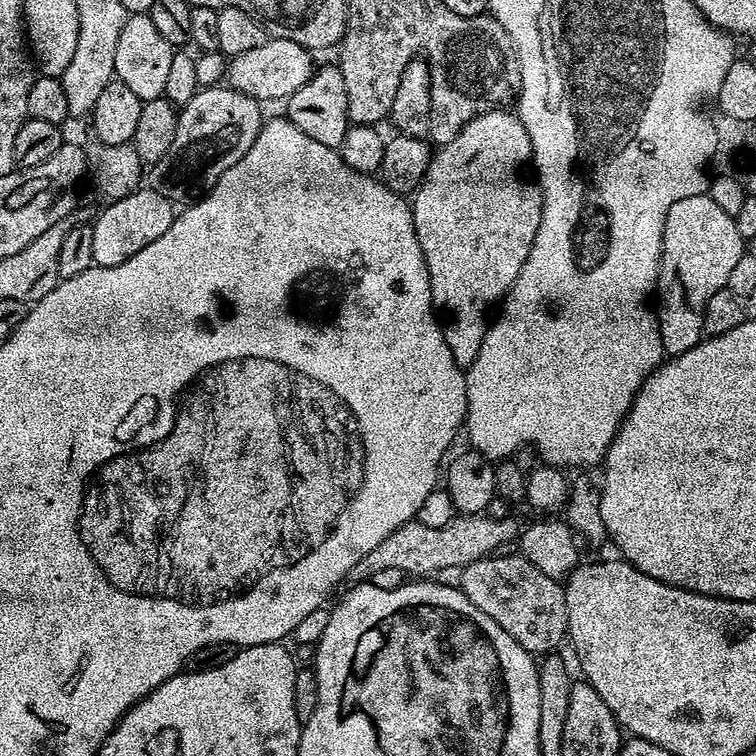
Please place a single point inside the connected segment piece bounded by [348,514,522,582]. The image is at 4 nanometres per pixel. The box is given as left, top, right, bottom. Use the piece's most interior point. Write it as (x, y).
(419, 551)

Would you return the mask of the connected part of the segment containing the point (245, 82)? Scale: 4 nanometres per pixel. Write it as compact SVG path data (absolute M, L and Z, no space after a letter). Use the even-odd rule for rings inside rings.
M265 38L262 46L255 50L246 50L246 54L238 54L227 61L226 84L229 88L237 88L242 94L252 96L255 100L280 100L294 95L306 83L314 71L313 53L307 48L298 46L298 42L286 38Z

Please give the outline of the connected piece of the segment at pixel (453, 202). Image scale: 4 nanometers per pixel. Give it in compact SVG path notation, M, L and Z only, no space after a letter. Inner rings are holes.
M512 110L487 112L478 118L474 118L449 144L443 145L431 157L428 168L424 172L424 177L410 200L412 217L414 218L414 234L418 234L418 246L422 246L422 258L426 262L426 270L430 278L432 306L442 321L446 346L450 350L450 354L454 354L454 358L461 366L470 365L474 362L474 358L478 358L478 346L482 346L484 335L490 323L490 317L493 315L498 302L503 300L505 294L508 293L508 288L514 282L514 278L518 278L518 274L522 270L522 262L526 262L528 251L532 249L534 234L538 234L538 226L542 222L544 197L540 195L539 187L531 179L529 179L530 181L523 180L516 173L524 163L526 165L529 163L532 151L530 136L526 134L526 126L520 121L519 115L515 111L508 111Z

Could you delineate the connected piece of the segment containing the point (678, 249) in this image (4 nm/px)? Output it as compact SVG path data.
M708 195L682 198L674 202L674 206L670 206L664 223L660 269L656 271L654 289L654 308L660 321L660 337L669 357L681 356L687 348L693 348L695 344L700 343L704 330L706 302L710 302L710 298L718 294L718 290L728 287L730 270L734 270L738 258L746 254L744 246L746 239L738 232L735 216L726 214L726 210L719 208Z

